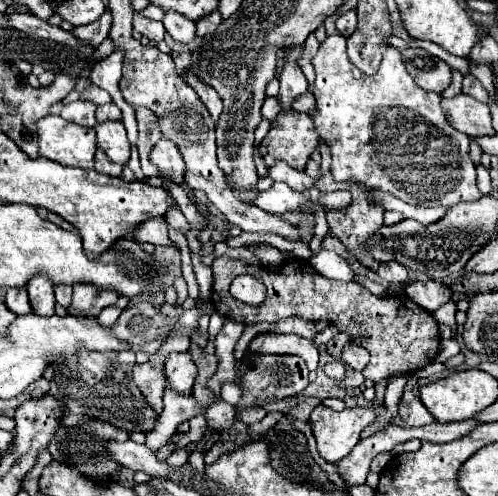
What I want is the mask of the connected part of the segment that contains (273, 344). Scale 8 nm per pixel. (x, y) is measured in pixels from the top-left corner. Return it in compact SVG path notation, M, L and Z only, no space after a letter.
M258 334L248 346L248 354L296 354L306 362L308 370L318 368L318 348L312 344L312 340L306 340L296 334Z

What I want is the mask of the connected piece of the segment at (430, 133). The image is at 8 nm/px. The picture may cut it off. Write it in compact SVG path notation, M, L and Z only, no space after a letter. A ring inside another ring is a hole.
M342 34L328 36L316 56L312 58L316 82L312 94L316 98L318 114L314 118L316 132L328 142L332 152L332 176L338 182L358 180L364 186L384 190L414 206L456 206L460 202L480 200L482 194L476 186L476 168L470 160L470 136L454 130L440 108L440 94L426 92L414 84L402 66L400 50L388 46L380 70L374 76L362 74L348 62L346 38Z

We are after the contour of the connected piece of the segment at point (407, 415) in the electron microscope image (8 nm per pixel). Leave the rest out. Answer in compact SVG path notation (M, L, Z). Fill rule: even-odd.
M408 384L406 390L404 390L404 396L400 400L400 406L398 406L398 416L392 418L390 424L402 426L402 428L420 428L420 426L432 424L434 416L420 402L420 398L414 396L410 390L412 390L412 386Z

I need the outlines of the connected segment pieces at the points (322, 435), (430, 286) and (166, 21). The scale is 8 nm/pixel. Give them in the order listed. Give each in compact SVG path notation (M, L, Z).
M316 406L310 416L310 428L318 442L318 452L326 462L338 462L360 440L362 430L376 420L374 406L354 406L334 412L326 406Z
M434 280L412 282L404 292L410 300L414 300L420 308L424 308L428 312L436 312L442 304L446 304L452 298L452 290Z
M166 12L162 18L162 24L166 28L166 32L182 44L188 44L194 40L196 36L196 24L192 20L188 20L186 16L178 14L178 12Z

